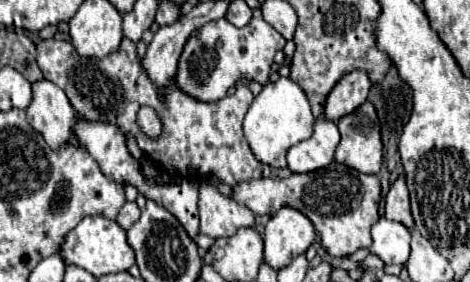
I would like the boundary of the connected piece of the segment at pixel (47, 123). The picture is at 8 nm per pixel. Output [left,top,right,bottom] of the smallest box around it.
[27,80,75,150]

